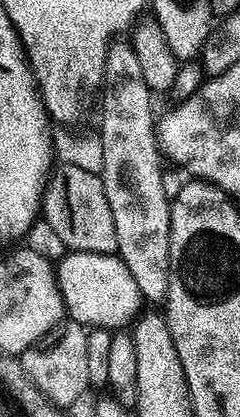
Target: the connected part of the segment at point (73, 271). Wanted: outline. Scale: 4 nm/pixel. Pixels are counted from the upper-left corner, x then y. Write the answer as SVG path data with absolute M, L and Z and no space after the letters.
M67 251L66 257L57 261L56 271L66 316L75 324L91 329L122 330L133 325L143 311L144 299L136 286L136 279L132 278L128 266L117 254L101 256L91 252Z

